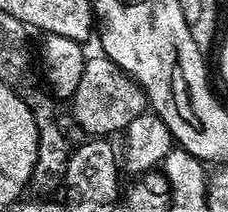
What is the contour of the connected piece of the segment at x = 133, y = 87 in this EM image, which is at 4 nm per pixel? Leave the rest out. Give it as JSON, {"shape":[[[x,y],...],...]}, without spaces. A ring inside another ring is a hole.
{"shape":[[[88,56],[83,63],[83,74],[73,98],[75,117],[87,135],[111,135],[126,130],[133,119],[137,119],[148,108],[147,95],[143,88],[127,72],[108,57]]]}

